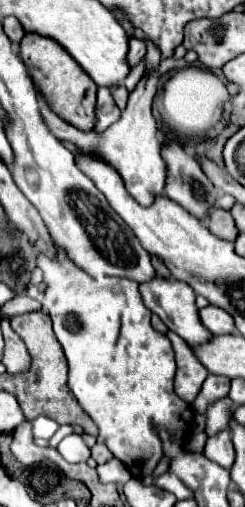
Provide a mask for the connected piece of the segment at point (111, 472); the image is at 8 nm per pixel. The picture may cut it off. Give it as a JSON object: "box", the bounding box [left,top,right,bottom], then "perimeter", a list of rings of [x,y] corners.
{"box":[97,459,131,485],"perimeter":[[[111,459],[109,463],[97,465],[97,473],[103,483],[123,485],[123,483],[127,483],[127,479],[131,479],[131,473],[127,471],[127,467],[119,459]]]}

